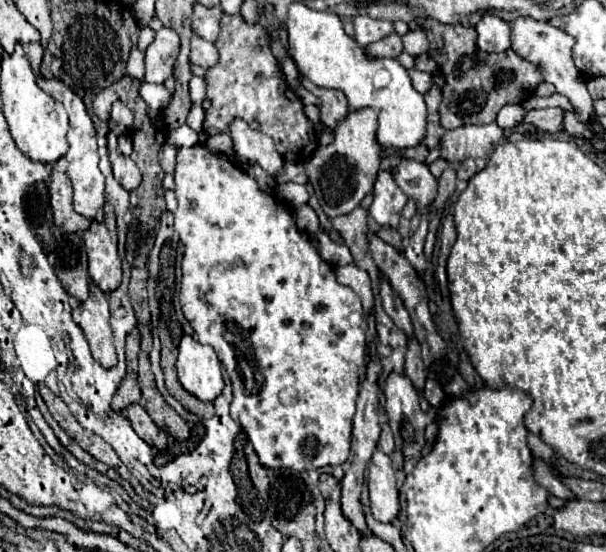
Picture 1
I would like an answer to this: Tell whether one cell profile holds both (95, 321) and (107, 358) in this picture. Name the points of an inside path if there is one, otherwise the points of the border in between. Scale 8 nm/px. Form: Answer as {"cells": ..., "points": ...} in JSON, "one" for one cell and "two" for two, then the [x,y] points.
{"cells":"one","points":[[106,338]]}

